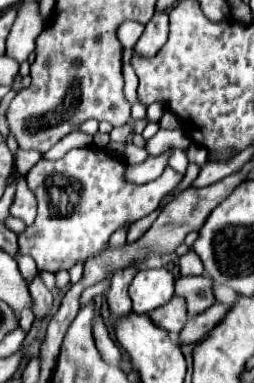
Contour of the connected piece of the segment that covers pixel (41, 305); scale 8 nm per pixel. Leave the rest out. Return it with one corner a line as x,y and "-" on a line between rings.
35,275
35,279
29,285
31,297
33,297
33,315
35,319
41,319
47,315
51,303
53,303
53,293
45,287
45,283
41,283
41,277

